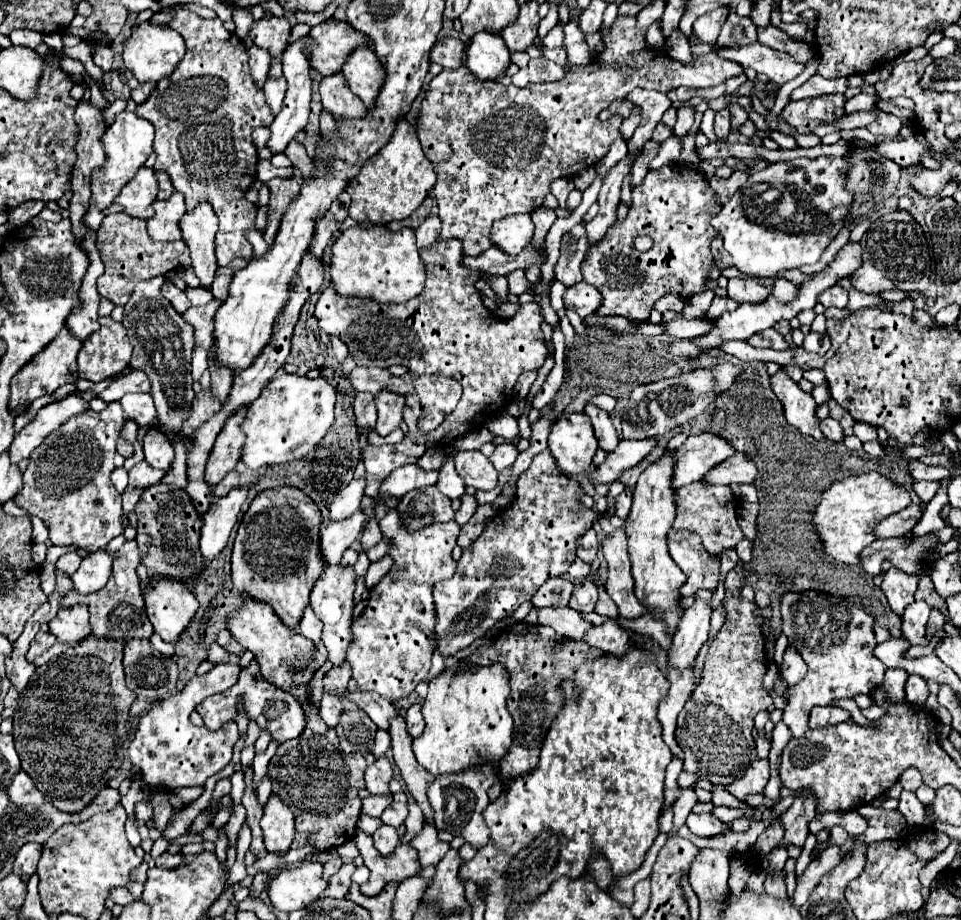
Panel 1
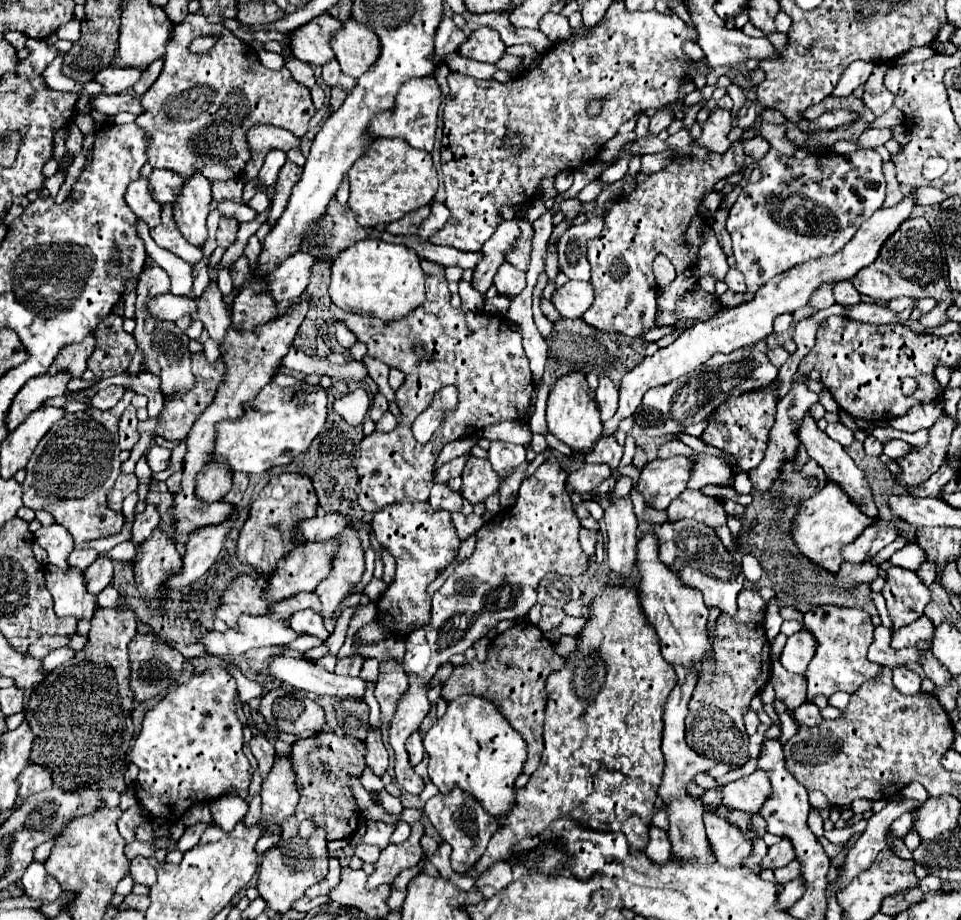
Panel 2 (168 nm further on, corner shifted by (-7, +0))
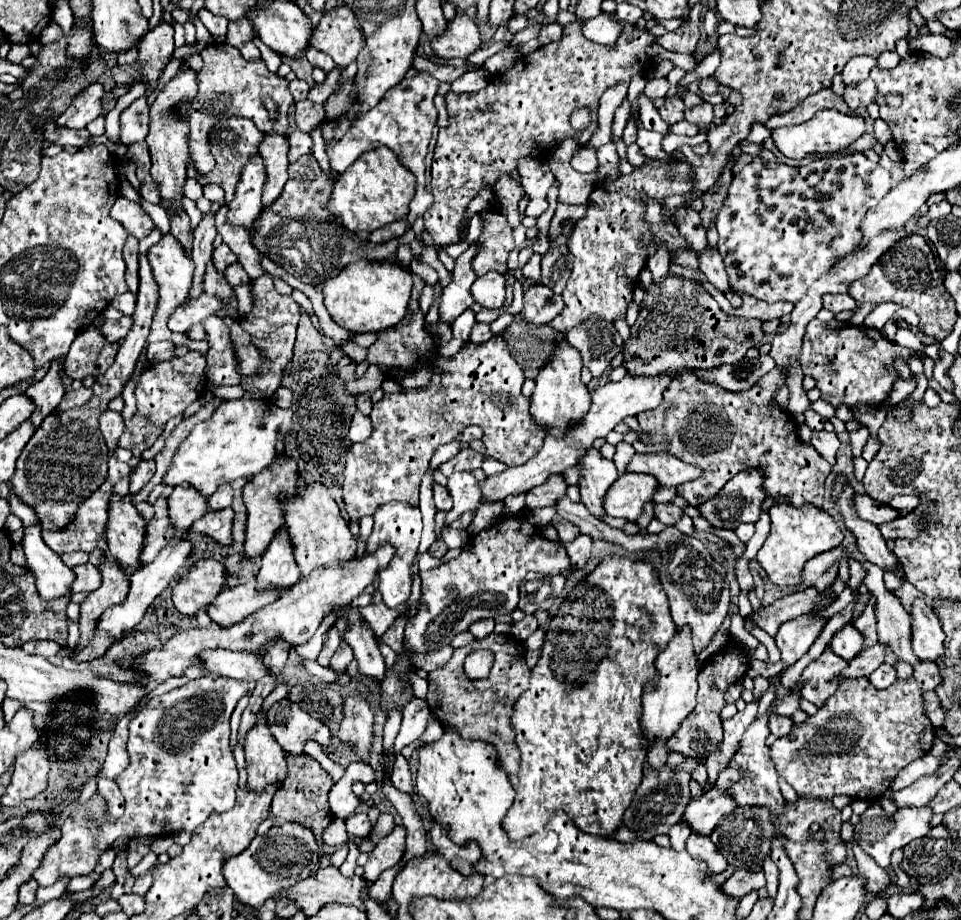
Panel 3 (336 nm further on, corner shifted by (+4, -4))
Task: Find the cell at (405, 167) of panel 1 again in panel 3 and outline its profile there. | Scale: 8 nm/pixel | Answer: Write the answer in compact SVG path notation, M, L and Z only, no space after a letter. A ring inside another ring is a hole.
M380 146L362 154L348 170L344 170L334 182L330 210L350 232L374 232L394 220L408 214L408 204L414 198L416 176L398 162L398 156L388 148Z

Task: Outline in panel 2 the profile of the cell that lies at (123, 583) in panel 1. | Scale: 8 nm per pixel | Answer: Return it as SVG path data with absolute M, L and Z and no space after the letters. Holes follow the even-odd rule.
M147 504L143 514L135 516L135 524L133 524L133 542L143 542L153 528L157 528L161 524L161 514L157 510L157 506Z

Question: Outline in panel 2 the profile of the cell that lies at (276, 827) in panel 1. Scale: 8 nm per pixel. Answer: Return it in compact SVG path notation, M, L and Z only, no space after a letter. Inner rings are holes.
M275 756L273 768L261 786L263 798L263 818L275 824L283 824L299 802L299 792L295 786L295 770L291 764L291 756Z

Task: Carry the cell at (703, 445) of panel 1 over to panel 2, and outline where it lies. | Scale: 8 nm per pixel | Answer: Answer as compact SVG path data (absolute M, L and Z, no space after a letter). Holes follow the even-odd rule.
M657 458L641 470L635 488L651 508L665 510L669 502L685 490L687 480L689 458Z

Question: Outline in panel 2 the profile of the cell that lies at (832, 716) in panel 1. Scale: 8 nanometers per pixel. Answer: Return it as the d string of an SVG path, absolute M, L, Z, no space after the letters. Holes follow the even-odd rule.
M803 702L801 706L797 706L793 710L793 718L801 726L817 726L823 720L821 714L819 714L819 708L815 704L811 704L811 702Z

